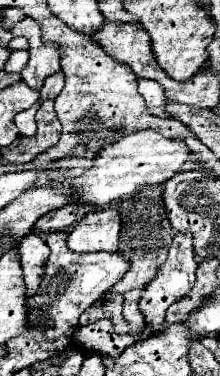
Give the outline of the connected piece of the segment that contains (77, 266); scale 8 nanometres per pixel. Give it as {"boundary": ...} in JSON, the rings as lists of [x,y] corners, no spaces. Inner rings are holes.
{"boundary":[[[50,232],[46,244],[50,248],[50,256],[44,266],[44,276],[40,280],[38,292],[28,296],[28,320],[42,328],[44,338],[48,342],[60,336],[72,336],[78,330],[80,314],[92,306],[108,288],[112,288],[128,270],[128,262],[120,254],[108,252],[70,252],[66,250],[66,234]],[[46,304],[46,306],[44,306]]]}

